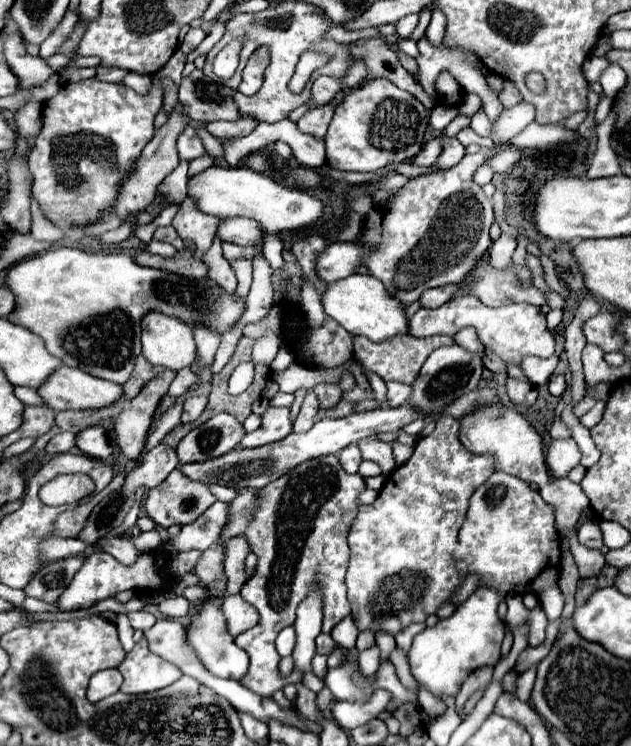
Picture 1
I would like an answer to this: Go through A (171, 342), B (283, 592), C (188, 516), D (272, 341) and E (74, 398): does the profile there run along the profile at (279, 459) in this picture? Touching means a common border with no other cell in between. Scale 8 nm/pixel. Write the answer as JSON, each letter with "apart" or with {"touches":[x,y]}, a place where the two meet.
{"A":"apart","B":{"touches":[294,468]},"C":{"touches":[192,479]},"D":"apart","E":"apart"}

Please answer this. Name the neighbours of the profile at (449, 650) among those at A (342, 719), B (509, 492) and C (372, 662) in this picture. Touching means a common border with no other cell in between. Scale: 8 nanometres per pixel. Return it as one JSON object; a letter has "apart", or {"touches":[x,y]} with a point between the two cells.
{"A":"apart","B":{"touches":[493,587]},"C":"apart"}

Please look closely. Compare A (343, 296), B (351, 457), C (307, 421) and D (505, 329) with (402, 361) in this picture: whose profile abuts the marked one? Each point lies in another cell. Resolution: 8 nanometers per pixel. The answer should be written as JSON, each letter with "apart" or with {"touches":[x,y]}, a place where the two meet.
{"A":{"touches":[382,340]},"B":"apart","C":"apart","D":{"touches":[430,335]}}

